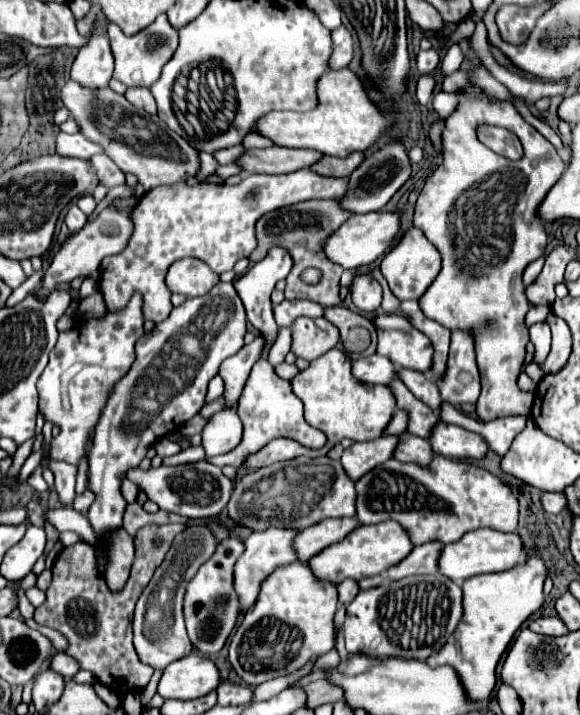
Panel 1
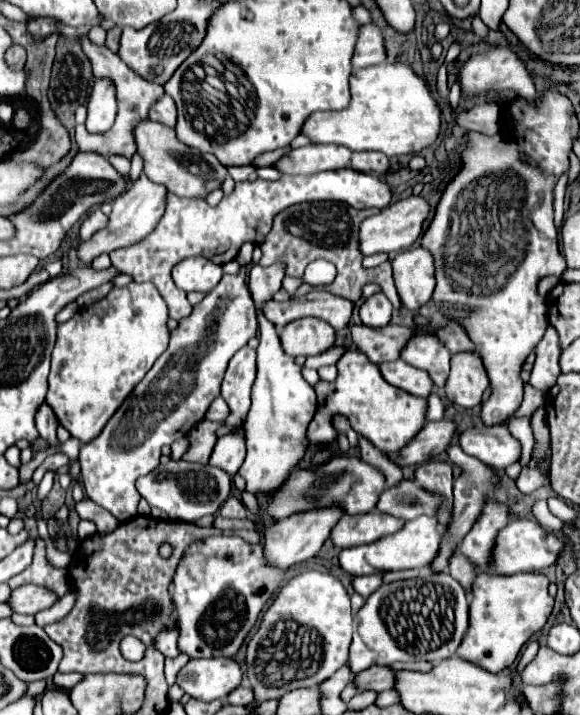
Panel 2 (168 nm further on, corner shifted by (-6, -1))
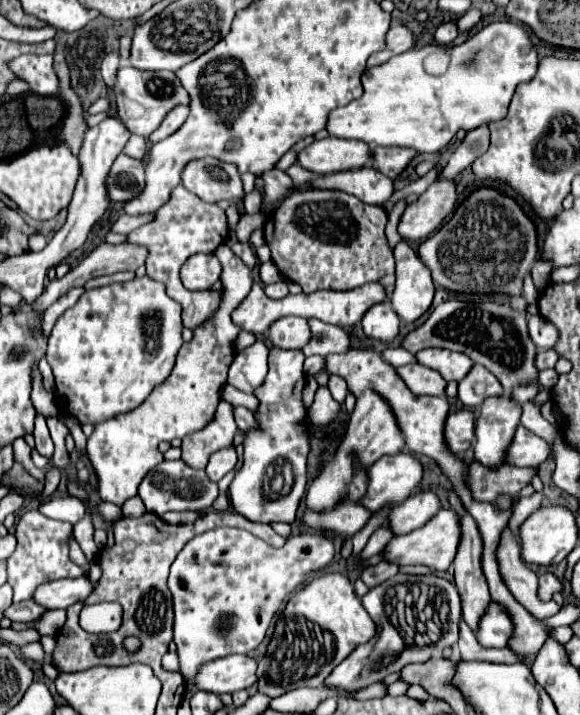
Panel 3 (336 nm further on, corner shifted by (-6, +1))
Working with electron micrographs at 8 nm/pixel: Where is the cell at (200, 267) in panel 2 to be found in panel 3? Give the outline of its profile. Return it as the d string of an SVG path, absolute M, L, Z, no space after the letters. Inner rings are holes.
M193 254L181 268L181 282L189 290L207 290L221 276L221 264L215 254Z

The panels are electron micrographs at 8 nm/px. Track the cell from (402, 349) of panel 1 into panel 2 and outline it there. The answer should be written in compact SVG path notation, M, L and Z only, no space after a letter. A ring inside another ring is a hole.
M415 330L411 342L407 342L407 346L401 350L401 360L415 368L427 370L437 388L445 386L449 376L449 358L451 352L443 346L443 342L439 342L439 338L435 338L435 334L427 330Z

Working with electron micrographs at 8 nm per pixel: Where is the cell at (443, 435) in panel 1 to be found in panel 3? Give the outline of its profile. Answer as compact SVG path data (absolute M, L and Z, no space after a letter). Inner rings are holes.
M519 424L513 444L507 452L507 464L511 466L539 466L551 456L551 444Z

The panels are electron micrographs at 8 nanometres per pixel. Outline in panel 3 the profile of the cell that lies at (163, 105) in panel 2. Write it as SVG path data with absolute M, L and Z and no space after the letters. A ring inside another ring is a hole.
M177 106L177 108L173 108L173 110L165 116L165 120L161 122L161 126L149 136L149 142L155 144L155 142L171 136L173 132L177 132L177 130L183 126L183 122L187 120L187 116L189 116L189 108L187 108L187 106Z

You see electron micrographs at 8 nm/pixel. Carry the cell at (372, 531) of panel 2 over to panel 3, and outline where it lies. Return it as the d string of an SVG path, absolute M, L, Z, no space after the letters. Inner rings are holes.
M415 492L403 504L395 506L389 514L391 530L395 534L407 534L431 520L441 510L441 500L435 492Z

